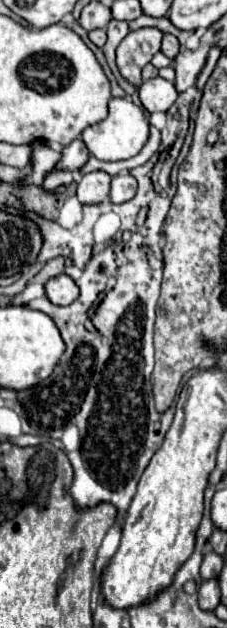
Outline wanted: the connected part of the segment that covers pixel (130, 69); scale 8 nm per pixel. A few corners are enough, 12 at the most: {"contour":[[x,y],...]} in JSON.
{"contour":[[159,29],[131,31],[117,47],[125,79],[141,85],[141,69],[161,47]]}

